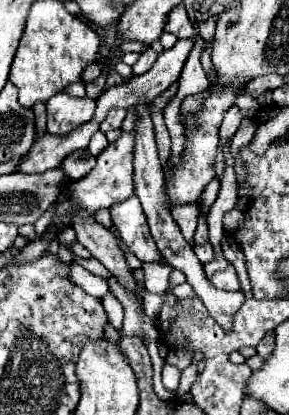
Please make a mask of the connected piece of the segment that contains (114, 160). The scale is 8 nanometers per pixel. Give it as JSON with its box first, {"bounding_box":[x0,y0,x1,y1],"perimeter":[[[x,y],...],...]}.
{"bounding_box":[70,130,134,214],"perimeter":[[[134,130],[132,132],[122,132],[122,136],[114,142],[108,144],[100,156],[96,156],[96,168],[92,168],[84,178],[74,180],[70,184],[70,190],[74,190],[74,202],[78,206],[90,210],[92,214],[98,208],[110,208],[114,202],[122,202],[134,194],[134,184],[132,184],[132,164],[134,164]]]}

